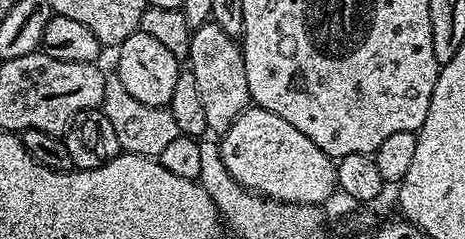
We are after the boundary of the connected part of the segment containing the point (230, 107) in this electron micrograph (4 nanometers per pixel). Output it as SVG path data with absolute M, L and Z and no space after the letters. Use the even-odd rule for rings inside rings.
M213 21L193 28L188 70L196 73L196 86L204 104L204 121L211 132L221 133L228 130L236 117L240 117L240 113L244 113L251 106L248 73L244 73L244 57L239 40L224 33L224 29L220 29L220 25Z

